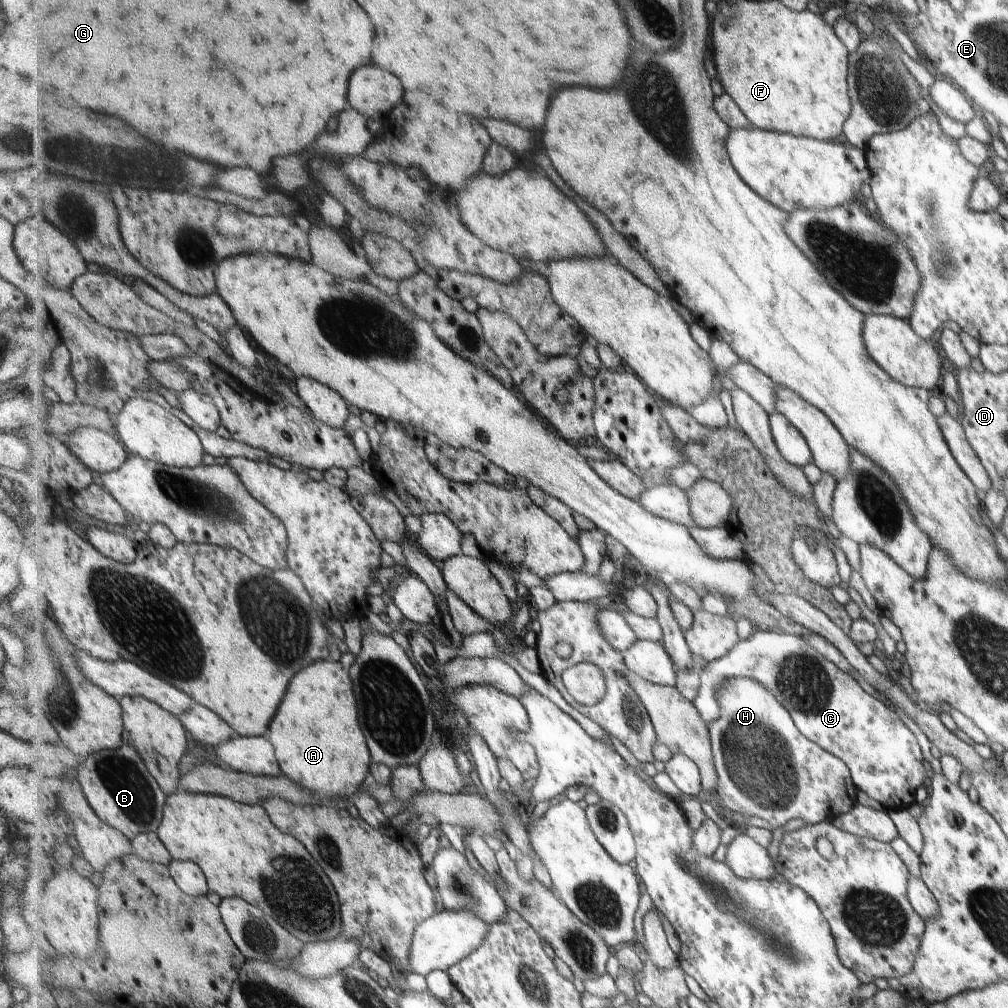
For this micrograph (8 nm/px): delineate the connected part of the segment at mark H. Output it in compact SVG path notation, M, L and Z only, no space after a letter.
M733 677L727 679L721 686L718 686L718 702L720 703L720 718L717 721L711 721L708 724L710 738L712 740L712 749L714 752L717 772L720 774L720 786L717 795L720 797L720 804L733 812L744 812L749 816L757 816L767 823L771 824L775 830L779 830L791 820L803 820L809 825L814 825L823 821L832 821L839 815L849 812L857 804L858 787L852 779L852 773L844 760L837 758L832 752L821 748L820 744L813 742L806 737L800 728L796 725L792 714L788 708L767 688L762 682L749 677Z

